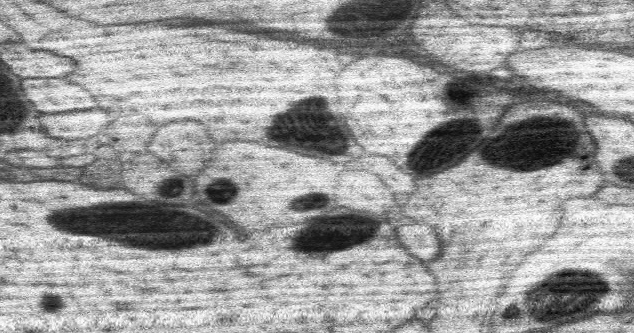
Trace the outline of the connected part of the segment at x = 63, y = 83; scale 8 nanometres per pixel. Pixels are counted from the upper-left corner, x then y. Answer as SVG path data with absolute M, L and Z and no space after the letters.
M65 78L22 79L21 88L32 99L37 113L63 113L95 109L97 100L85 88Z

